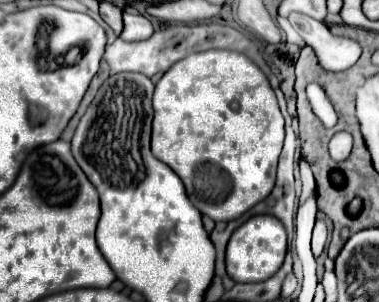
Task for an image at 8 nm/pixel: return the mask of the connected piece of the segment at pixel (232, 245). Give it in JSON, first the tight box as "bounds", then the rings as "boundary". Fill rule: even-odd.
{"bounds":[227,215,287,283],"boundary":[[[255,215],[243,223],[227,245],[227,273],[235,283],[255,283],[271,277],[283,265],[287,251],[287,235],[283,223],[271,215]]]}

